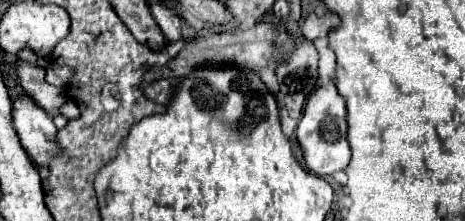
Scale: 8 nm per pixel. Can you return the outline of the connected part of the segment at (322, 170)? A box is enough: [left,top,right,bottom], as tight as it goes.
[296,80,350,176]

